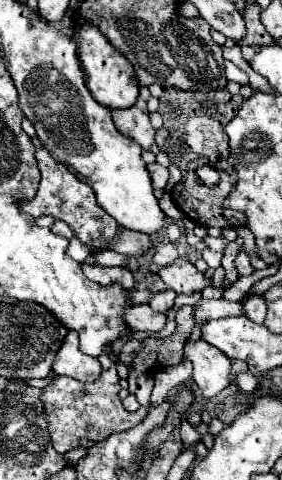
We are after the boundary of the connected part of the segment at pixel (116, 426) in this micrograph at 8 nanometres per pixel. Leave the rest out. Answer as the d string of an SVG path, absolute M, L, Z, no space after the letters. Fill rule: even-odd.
M102 354L98 360L102 364L102 374L98 380L78 382L78 380L66 378L66 376L56 376L52 380L52 384L42 388L42 392L40 392L44 416L48 418L48 434L52 438L54 450L60 454L64 454L72 448L78 448L80 438L88 438L94 442L106 440L106 436L128 430L146 416L146 412L126 412L124 410L124 406L118 398L120 378L116 372L116 364L106 354Z

